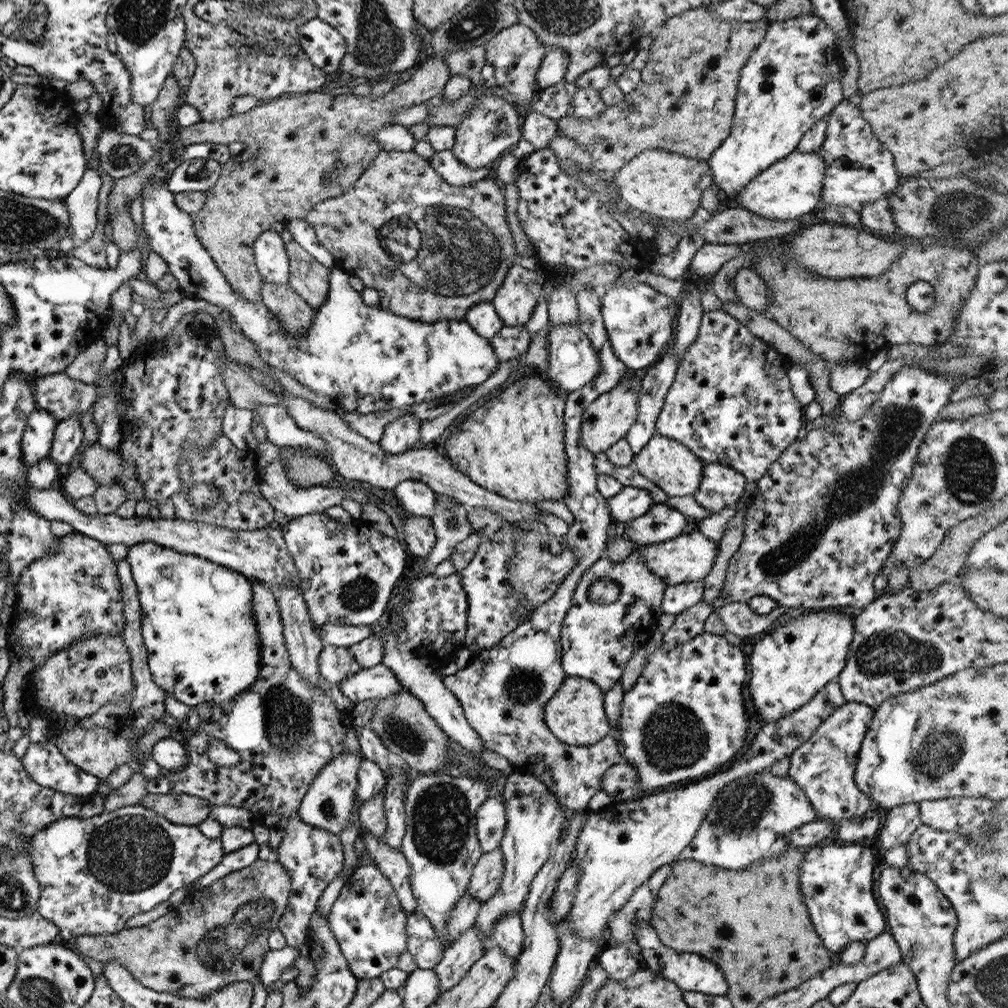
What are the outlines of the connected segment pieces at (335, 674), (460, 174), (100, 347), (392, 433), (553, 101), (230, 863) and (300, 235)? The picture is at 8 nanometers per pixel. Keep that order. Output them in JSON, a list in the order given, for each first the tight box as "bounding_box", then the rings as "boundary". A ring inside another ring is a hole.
[{"bounding_box":[318,645,361,683],"boundary":[[[326,645],[318,657],[318,670],[324,683],[339,683],[360,671],[361,666],[346,647]]]},{"bounding_box":[428,149,492,186],"boundary":[[[450,149],[435,152],[428,162],[452,186],[468,186],[477,180],[488,178],[488,172],[492,170],[492,164],[482,169],[470,169],[470,167],[460,163]]]},{"bounding_box":[64,339,108,384],"boundary":[[[102,339],[94,340],[80,351],[72,364],[64,372],[72,379],[90,384],[93,383],[108,352],[108,346]]]},{"bounding_box":[379,412,421,454],"boundary":[[[411,412],[397,416],[384,429],[379,445],[388,454],[402,454],[419,446],[421,420]]]},{"bounding_box":[532,81,577,120],"boundary":[[[563,81],[556,86],[540,90],[532,108],[552,120],[560,120],[568,114],[572,96],[577,88],[575,84]]]},{"bounding_box":[194,841,259,891],"boundary":[[[254,841],[244,848],[239,848],[234,850],[234,852],[229,852],[225,854],[224,858],[210,870],[198,879],[195,884],[194,891],[197,889],[209,886],[214,881],[223,878],[233,871],[238,871],[244,867],[248,867],[255,863],[258,859],[259,844]]]},{"bounding_box":[285,218,336,269],"boundary":[[[293,218],[285,223],[292,233],[292,238],[306,252],[309,252],[318,262],[325,264],[329,269],[335,268],[336,260],[324,246],[319,243],[313,226],[304,218]]]}]

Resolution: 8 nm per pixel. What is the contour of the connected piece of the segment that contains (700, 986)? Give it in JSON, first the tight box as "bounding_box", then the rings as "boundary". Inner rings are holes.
{"bounding_box":[636,923,728,996],"boundary":[[[646,923],[636,929],[636,942],[641,948],[643,956],[642,962],[651,972],[658,974],[665,980],[675,983],[680,990],[688,992],[700,992],[701,994],[718,996],[728,993],[728,984],[724,974],[716,964],[710,962],[707,958],[696,953],[685,953],[672,950],[665,947],[652,927],[652,923]]]}

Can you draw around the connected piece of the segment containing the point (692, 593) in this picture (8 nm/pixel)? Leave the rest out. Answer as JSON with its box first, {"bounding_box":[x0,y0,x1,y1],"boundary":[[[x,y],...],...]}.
{"bounding_box":[661,580,704,615],"boundary":[[[703,580],[667,586],[661,609],[664,614],[679,615],[691,606],[698,604],[702,600],[702,596],[704,596]]]}

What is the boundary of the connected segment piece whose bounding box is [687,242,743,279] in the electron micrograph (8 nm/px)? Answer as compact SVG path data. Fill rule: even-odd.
M710 244L703 245L694 253L687 270L687 279L694 275L703 277L706 274L718 272L725 262L735 257L742 250L740 244Z

